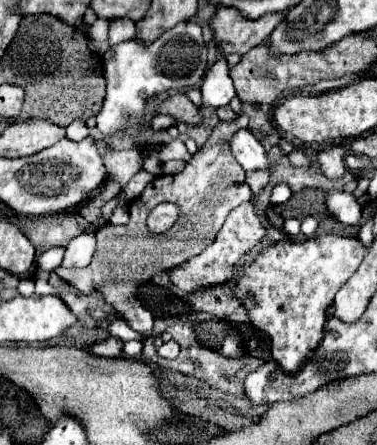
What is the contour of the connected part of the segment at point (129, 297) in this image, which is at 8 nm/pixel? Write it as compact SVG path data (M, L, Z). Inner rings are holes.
M240 115L234 123L220 123L220 125L216 125L216 127L212 129L208 141L198 149L198 153L196 153L192 159L188 159L188 163L186 163L186 167L184 167L182 173L176 173L176 175L160 175L160 177L156 177L152 183L146 185L146 189L142 191L142 195L130 203L130 223L128 223L128 225L111 225L111 223L106 223L98 229L96 232L96 239L102 241L98 241L90 265L82 267L82 269L62 269L62 267L58 267L56 273L58 273L64 281L68 281L70 285L78 287L82 293L100 291L102 297L106 299L106 303L112 305L114 311L122 313L122 317L124 317L124 321L126 321L128 327L132 327L134 331L138 331L144 339L150 337L150 335L152 335L154 317L152 317L152 313L150 313L146 307L142 307L140 301L136 299L134 291L138 289L138 285L140 285L142 281L146 281L146 279L152 279L152 275L156 275L156 273L160 273L160 271L166 271L166 269L170 269L170 267L182 263L182 261L186 261L188 257L194 257L194 255L202 253L210 243L214 243L214 239L216 239L218 231L222 229L222 225L224 225L228 213L230 213L232 209L236 209L240 203L244 203L244 201L250 199L250 193L252 193L252 191L250 191L250 187L248 187L246 181L244 181L244 175L246 175L246 173L244 173L244 169L240 167L240 163L234 159L234 155L230 153L230 147L228 147L230 139L234 137L234 133L236 133L238 129L248 129L248 121L250 121L248 115ZM166 201L176 203L176 205L182 209L182 217L180 217L178 225L174 225L174 229L170 229L170 233L164 233L164 235L150 233L150 231L146 229L146 217L148 217L148 213L150 213L156 205L166 203Z

